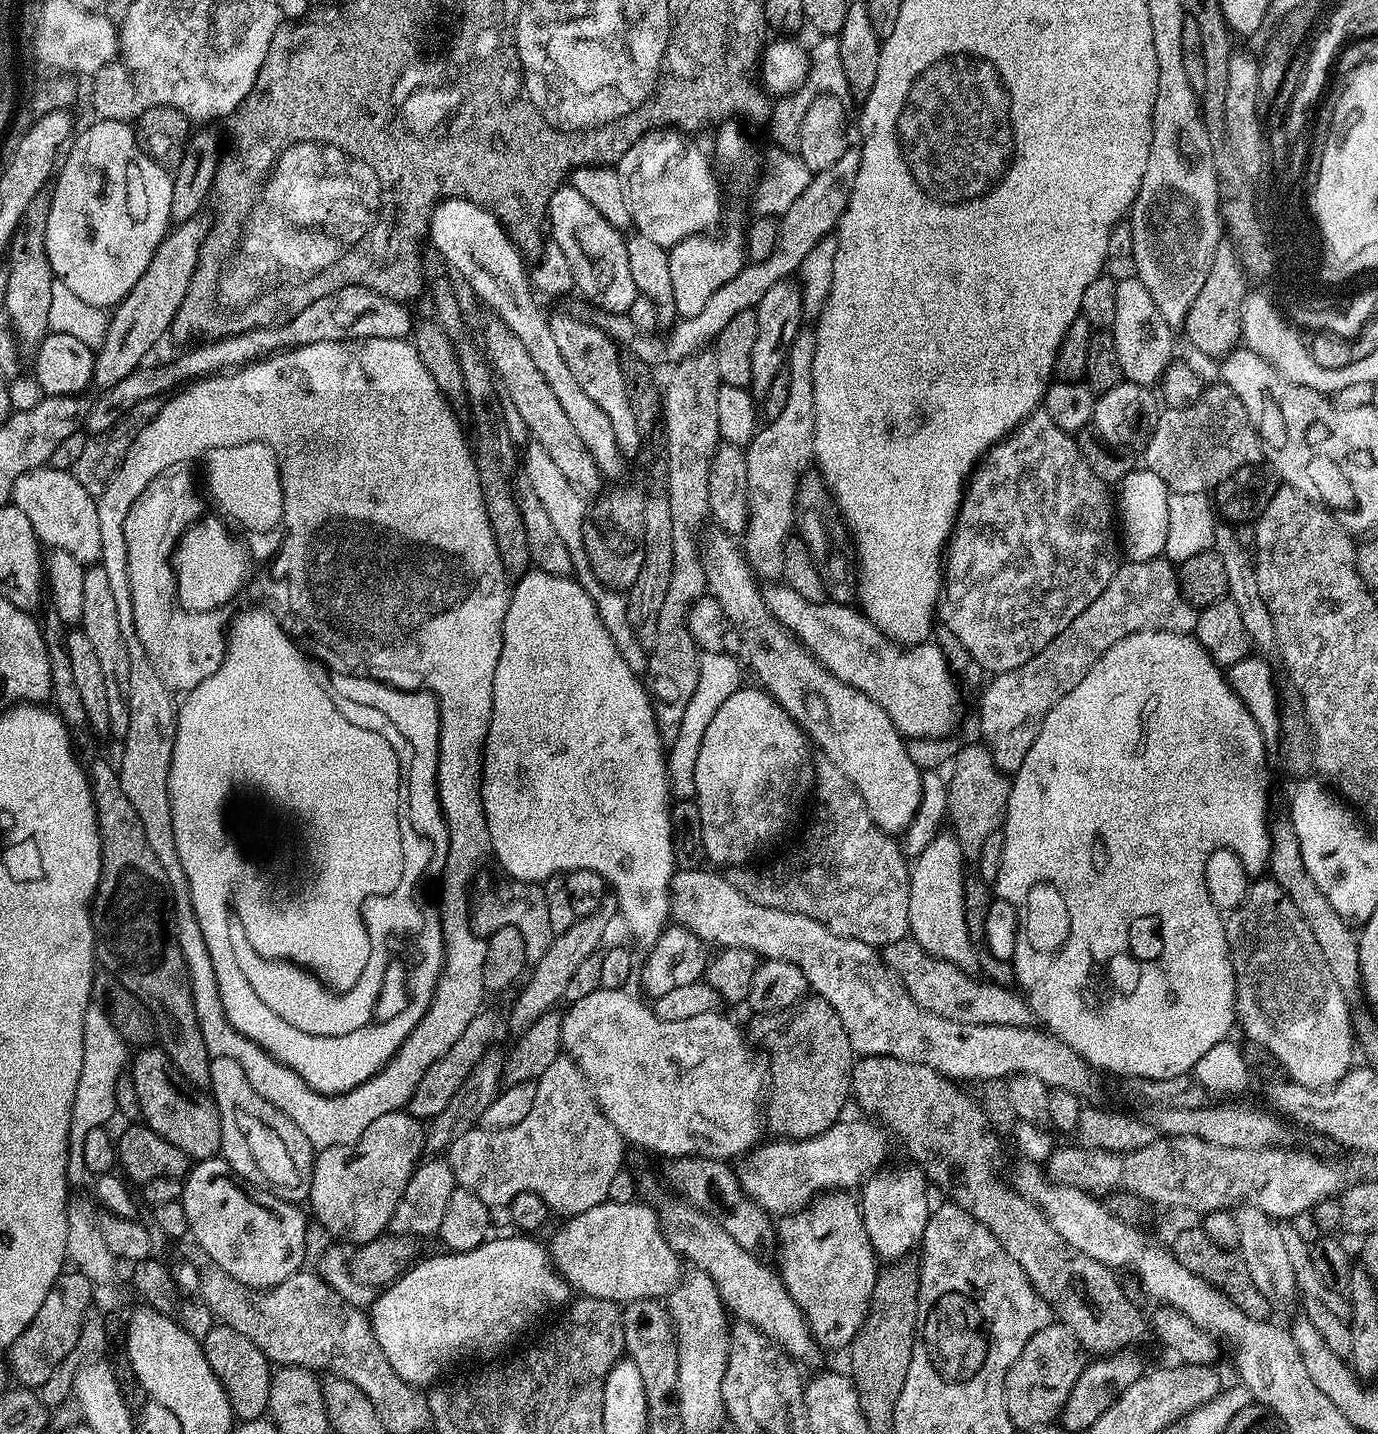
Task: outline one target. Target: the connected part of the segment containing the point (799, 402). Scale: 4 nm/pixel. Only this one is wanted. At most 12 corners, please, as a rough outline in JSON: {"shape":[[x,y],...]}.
{"shape":[[815,331],[788,348],[790,394],[746,446],[742,551],[776,582],[814,450]]}

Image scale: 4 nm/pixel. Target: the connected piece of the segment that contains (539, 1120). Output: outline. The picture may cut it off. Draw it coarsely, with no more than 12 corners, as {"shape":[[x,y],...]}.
{"shape":[[567,1054],[518,1126],[448,1145],[489,1209],[519,1192],[577,1216],[608,1200],[626,1141]]}

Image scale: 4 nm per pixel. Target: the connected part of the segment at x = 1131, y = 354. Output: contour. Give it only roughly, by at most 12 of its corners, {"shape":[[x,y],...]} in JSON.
{"shape":[[1135,275],[1116,280],[1110,329],[1124,380],[1152,386],[1174,330]]}

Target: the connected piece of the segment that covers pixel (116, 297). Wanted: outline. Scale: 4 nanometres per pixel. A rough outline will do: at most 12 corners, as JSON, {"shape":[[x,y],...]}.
{"shape":[[131,123],[71,141],[53,277],[108,310],[170,231],[172,176]]}

